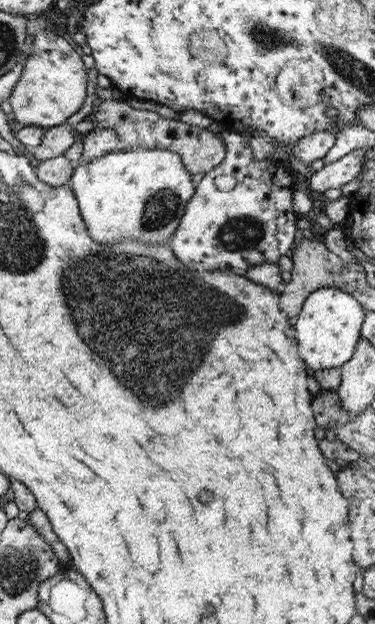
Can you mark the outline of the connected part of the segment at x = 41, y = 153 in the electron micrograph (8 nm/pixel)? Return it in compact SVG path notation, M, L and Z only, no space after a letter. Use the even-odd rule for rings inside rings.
M67 123L47 127L43 131L41 144L33 147L32 153L38 162L64 155L74 144L76 132Z

